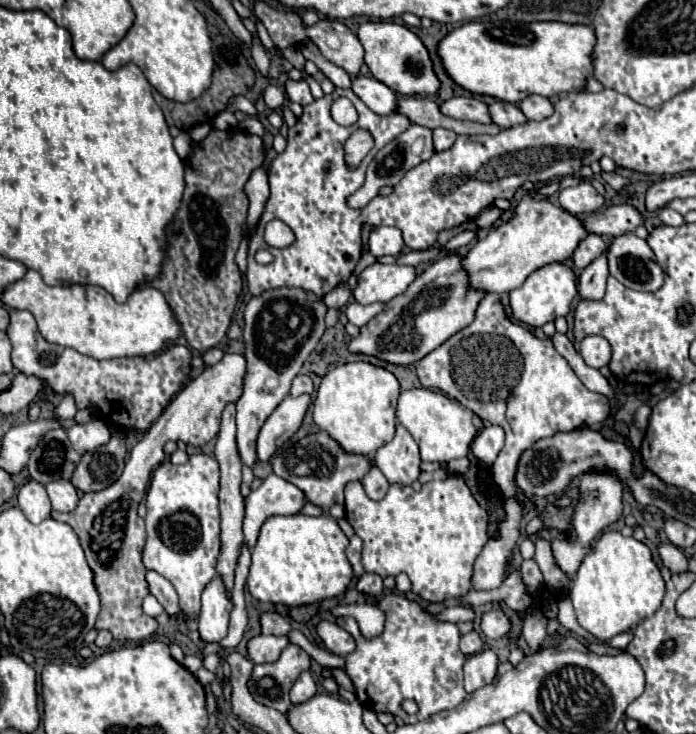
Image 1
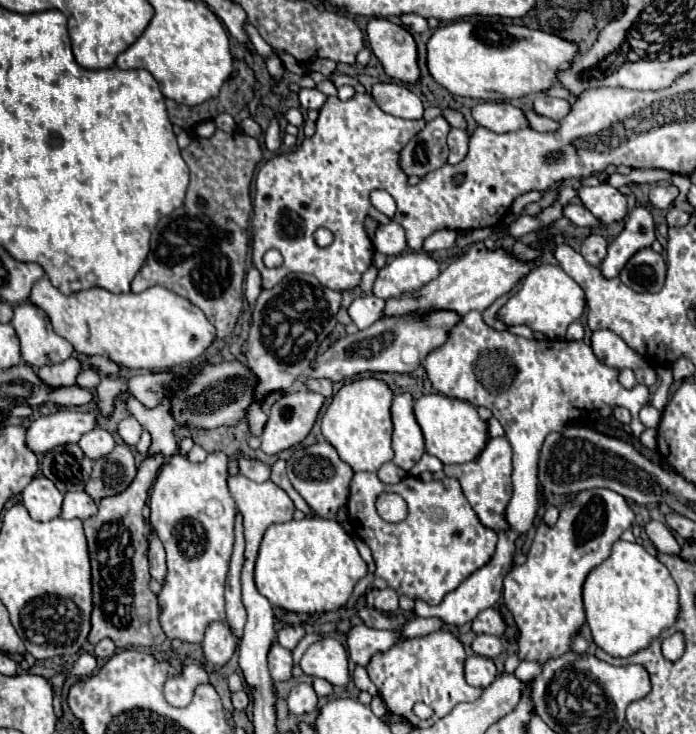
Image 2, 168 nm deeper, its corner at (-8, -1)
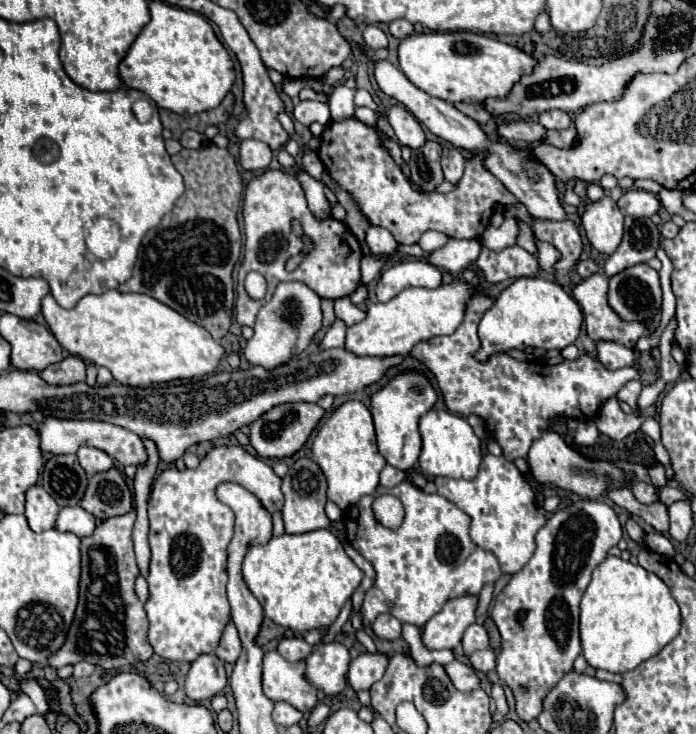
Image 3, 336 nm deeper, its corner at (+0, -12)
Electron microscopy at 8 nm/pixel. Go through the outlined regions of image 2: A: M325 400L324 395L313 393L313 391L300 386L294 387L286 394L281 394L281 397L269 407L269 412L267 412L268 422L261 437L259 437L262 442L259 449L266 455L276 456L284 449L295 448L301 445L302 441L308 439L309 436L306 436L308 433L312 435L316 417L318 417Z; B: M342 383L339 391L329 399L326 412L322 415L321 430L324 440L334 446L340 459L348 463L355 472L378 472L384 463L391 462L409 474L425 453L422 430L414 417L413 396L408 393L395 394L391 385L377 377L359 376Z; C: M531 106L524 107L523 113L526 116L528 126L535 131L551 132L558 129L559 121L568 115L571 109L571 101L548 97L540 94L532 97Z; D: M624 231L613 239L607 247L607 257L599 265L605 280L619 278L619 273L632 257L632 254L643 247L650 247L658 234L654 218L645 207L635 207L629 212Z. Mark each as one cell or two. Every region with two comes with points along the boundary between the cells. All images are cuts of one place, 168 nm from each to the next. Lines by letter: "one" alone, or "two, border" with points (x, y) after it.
A: one
B: two, border (395, 394), (391, 400), (390, 408), (393, 426), (391, 448), (394, 454), (391, 462)
C: two, border (532, 106), (537, 114), (558, 122)
D: one

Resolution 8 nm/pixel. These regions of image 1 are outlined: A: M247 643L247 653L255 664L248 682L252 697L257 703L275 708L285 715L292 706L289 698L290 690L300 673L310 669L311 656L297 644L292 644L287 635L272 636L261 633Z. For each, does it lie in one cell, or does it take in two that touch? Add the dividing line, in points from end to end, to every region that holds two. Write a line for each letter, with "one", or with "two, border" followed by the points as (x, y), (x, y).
A: two, border (291, 643), (279, 654), (275, 661), (271, 663), (257, 663), (255, 665)

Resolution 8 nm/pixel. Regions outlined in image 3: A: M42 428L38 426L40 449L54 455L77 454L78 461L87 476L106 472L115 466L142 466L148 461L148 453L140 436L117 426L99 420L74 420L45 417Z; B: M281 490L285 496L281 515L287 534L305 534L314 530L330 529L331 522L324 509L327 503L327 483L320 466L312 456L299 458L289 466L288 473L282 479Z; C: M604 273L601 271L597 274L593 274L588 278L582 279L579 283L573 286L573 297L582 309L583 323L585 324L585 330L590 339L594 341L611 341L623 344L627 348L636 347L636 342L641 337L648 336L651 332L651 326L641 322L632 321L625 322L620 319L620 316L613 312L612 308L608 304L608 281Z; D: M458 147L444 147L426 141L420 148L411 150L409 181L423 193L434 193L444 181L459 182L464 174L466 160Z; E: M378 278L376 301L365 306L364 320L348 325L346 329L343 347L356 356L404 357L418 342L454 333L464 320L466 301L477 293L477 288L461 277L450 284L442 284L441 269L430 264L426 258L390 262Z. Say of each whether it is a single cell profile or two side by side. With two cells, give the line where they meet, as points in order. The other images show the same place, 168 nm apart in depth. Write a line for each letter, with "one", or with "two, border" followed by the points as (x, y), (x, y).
A: two, border (77, 453), (76, 451), (82, 445), (91, 445), (105, 451), (117, 464)
B: one
C: one
D: two, border (443, 148), (440, 152), (440, 167), (445, 180)
E: two, border (441, 283), (438, 287), (433, 288), (408, 287), (385, 302), (374, 301)

